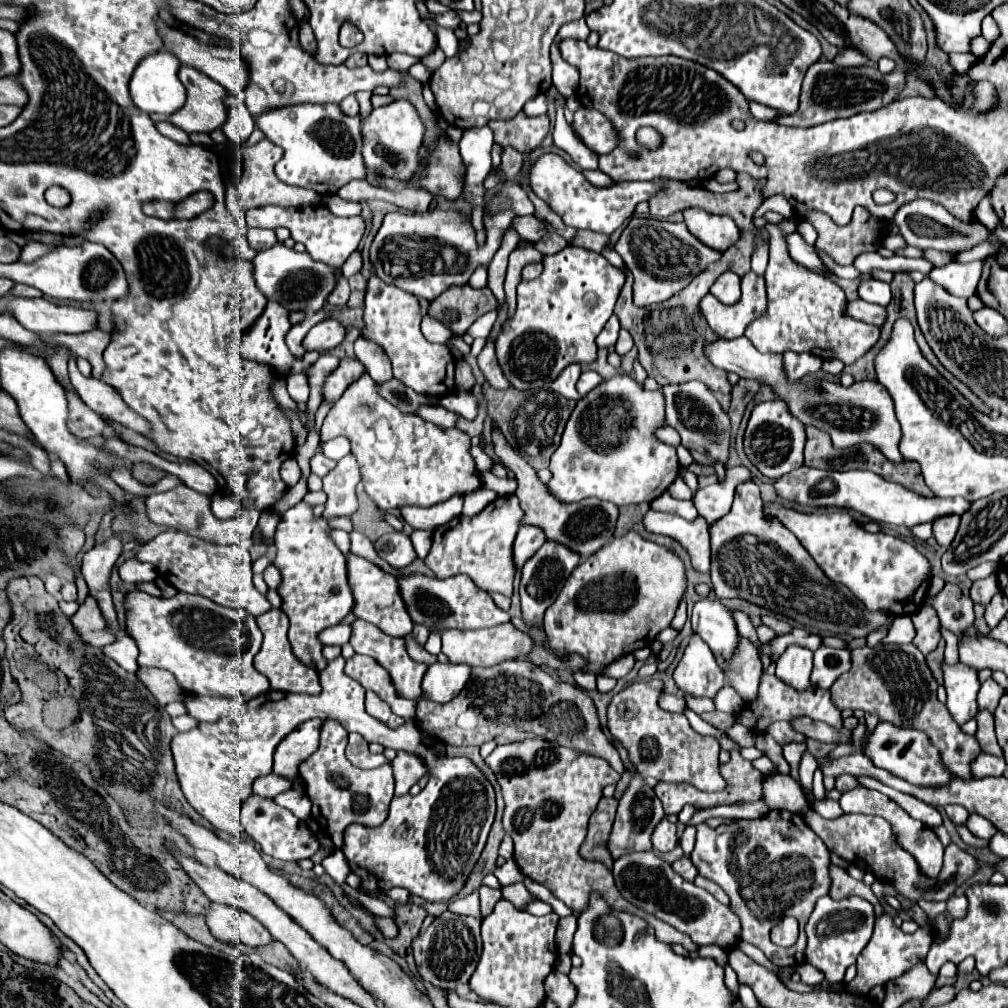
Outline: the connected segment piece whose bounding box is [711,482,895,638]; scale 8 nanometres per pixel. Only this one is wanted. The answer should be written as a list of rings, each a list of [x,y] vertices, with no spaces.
[[[743,482],[735,488],[731,512],[711,530],[711,580],[717,598],[749,600],[821,634],[867,638],[879,628],[889,628],[895,620],[889,610],[869,612],[847,588],[823,574],[795,534],[779,522],[767,522],[755,482]]]

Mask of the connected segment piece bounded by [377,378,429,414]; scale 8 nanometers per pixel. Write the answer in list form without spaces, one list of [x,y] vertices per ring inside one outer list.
[[[391,378],[387,382],[377,382],[377,392],[381,398],[397,406],[403,414],[417,414],[421,406],[427,406],[429,400],[425,394],[417,394],[403,382]]]

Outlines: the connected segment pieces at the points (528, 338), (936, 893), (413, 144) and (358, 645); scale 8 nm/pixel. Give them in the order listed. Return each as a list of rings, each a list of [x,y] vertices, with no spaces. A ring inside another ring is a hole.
[[[567,246],[565,250],[543,258],[543,274],[535,280],[521,282],[517,286],[517,312],[503,324],[497,336],[497,358],[503,368],[503,374],[517,390],[543,388],[551,384],[559,372],[571,362],[591,364],[597,358],[595,338],[607,324],[613,314],[613,306],[619,298],[619,292],[625,284],[625,274],[611,266],[603,254],[591,252],[577,246]]]
[[[809,810],[807,814],[803,814],[803,820],[821,838],[831,853],[857,864],[859,868],[863,868],[865,872],[871,872],[879,880],[891,880],[893,886],[905,898],[909,898],[913,902],[917,902],[921,898],[923,900],[937,900],[937,902],[947,900],[955,892],[955,888],[961,886],[977,870],[977,860],[971,858],[961,848],[957,848],[955,844],[951,844],[945,848],[945,862],[943,862],[943,870],[939,874],[939,880],[931,880],[931,878],[919,874],[915,858],[899,846],[891,824],[887,820],[883,820],[881,816],[844,814],[834,820],[825,820],[817,812]]]
[[[395,100],[389,106],[375,108],[367,120],[363,120],[363,158],[367,170],[385,178],[411,180],[419,170],[419,150],[425,144],[425,124],[419,118],[415,106],[407,100]]]
[[[355,620],[351,626],[353,626],[353,636],[351,636],[349,644],[353,646],[353,650],[355,650],[357,654],[365,654],[365,656],[375,658],[375,660],[391,674],[391,680],[393,680],[395,688],[399,690],[399,694],[403,694],[405,698],[415,698],[415,700],[419,700],[421,694],[423,694],[421,682],[423,682],[423,676],[425,676],[425,672],[427,672],[429,666],[411,660],[411,656],[407,654],[405,646],[403,646],[403,638],[387,636],[387,634],[381,632],[377,626],[373,626],[373,624],[365,622],[365,620]]]

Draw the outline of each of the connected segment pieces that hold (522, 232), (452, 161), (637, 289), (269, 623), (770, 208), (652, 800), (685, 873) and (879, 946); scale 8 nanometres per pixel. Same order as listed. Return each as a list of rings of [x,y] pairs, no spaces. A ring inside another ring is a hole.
[[[534,215],[515,218],[515,230],[519,232],[519,236],[523,240],[529,240],[529,242],[537,242],[537,240],[541,240],[547,234],[545,224]]]
[[[441,138],[437,148],[431,150],[429,168],[421,180],[423,188],[433,196],[445,196],[455,200],[461,194],[461,184],[465,180],[463,160],[459,158],[459,146],[449,138]]]
[[[631,218],[619,242],[615,244],[615,250],[625,260],[625,266],[631,270],[635,278],[633,282],[635,306],[661,304],[669,300],[675,292],[683,290],[683,286],[687,286],[691,278],[695,278],[695,274],[703,272],[707,264],[721,258],[719,250],[711,250],[709,246],[699,242],[683,222],[673,224],[651,218]]]
[[[273,608],[267,614],[257,618],[257,626],[263,632],[263,648],[261,652],[255,656],[255,668],[267,676],[267,680],[271,682],[274,690],[289,693],[307,693],[319,694],[321,692],[321,684],[319,684],[319,674],[307,666],[301,666],[301,662],[291,654],[291,646],[287,642],[287,616]]]
[[[775,194],[775,196],[771,196],[771,198],[765,198],[765,202],[755,210],[753,216],[759,218],[759,216],[763,216],[765,212],[779,212],[779,214],[783,214],[785,218],[793,216],[793,208],[791,208],[789,200],[787,200],[787,198],[781,198],[779,194]]]
[[[613,738],[613,746],[617,748],[621,760],[623,760],[625,770],[633,776],[631,782],[629,782],[629,786],[627,786],[627,790],[623,792],[623,796],[619,800],[619,810],[617,810],[617,818],[615,818],[611,840],[609,840],[609,850],[611,850],[613,858],[619,858],[619,856],[623,856],[623,854],[627,854],[631,850],[651,850],[651,834],[653,834],[653,828],[665,818],[665,812],[663,812],[663,806],[661,806],[659,798],[655,796],[653,788],[645,784],[643,776],[631,764],[629,754],[623,748],[623,744],[617,738]]]
[[[685,854],[683,858],[679,858],[679,860],[675,860],[675,862],[673,862],[673,868],[675,868],[677,874],[681,874],[683,878],[687,878],[687,880],[691,880],[691,882],[693,882],[695,876],[699,874],[699,870],[695,868],[695,864],[691,862],[691,856],[687,856],[687,854]]]
[[[879,916],[875,922],[875,932],[871,936],[871,942],[867,944],[863,954],[857,958],[857,976],[845,988],[855,994],[869,994],[873,986],[881,986],[891,978],[897,978],[899,974],[907,972],[911,966],[925,960],[927,950],[931,946],[931,938],[933,938],[931,930],[917,930],[913,934],[905,934],[895,926],[891,916]]]

